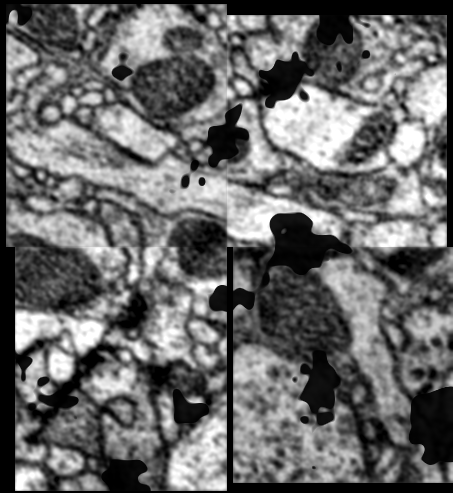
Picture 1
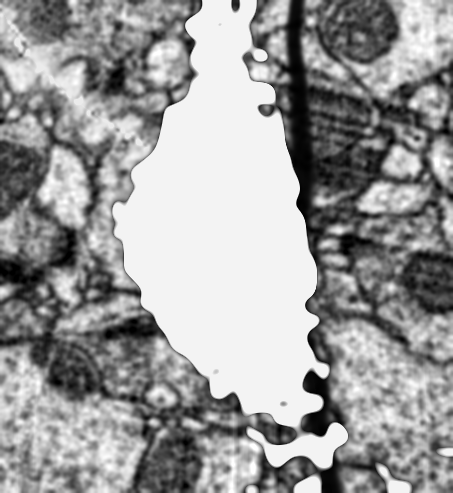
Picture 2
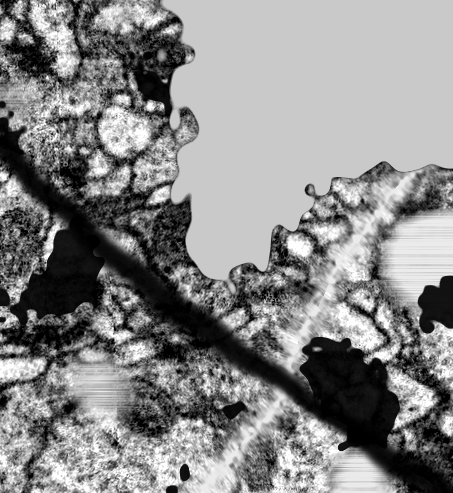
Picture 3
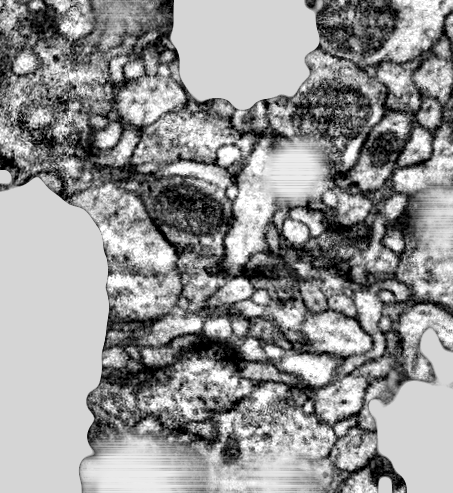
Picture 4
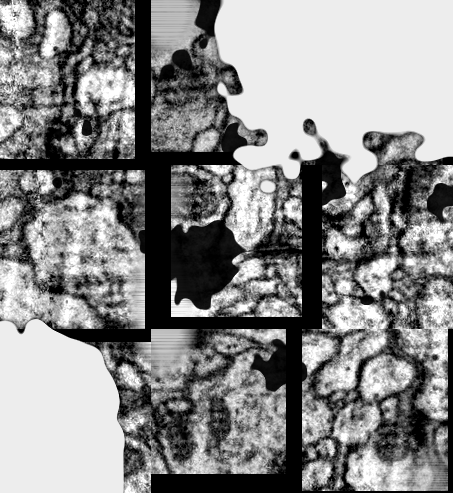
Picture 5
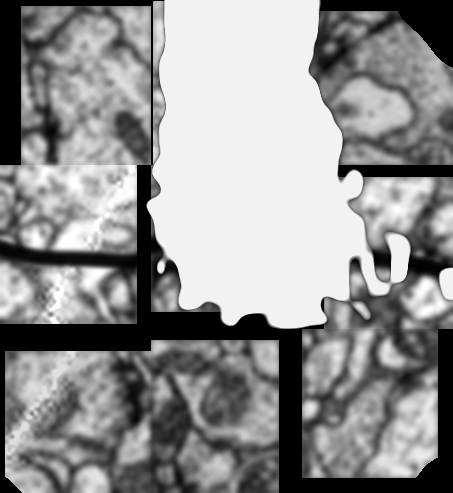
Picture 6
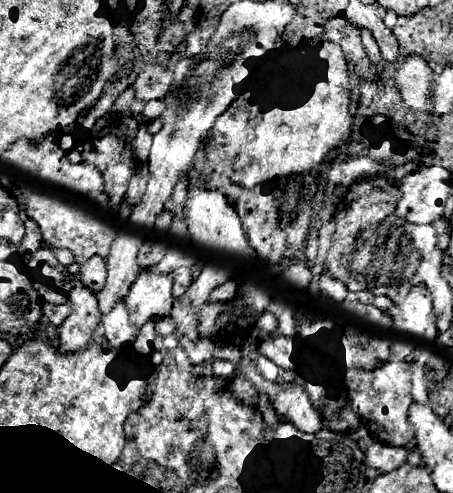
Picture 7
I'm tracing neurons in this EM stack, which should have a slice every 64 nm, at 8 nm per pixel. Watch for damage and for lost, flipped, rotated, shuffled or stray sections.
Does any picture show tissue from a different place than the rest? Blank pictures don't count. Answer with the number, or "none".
1

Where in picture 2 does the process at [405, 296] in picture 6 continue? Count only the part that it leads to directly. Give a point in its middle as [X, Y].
[170, 61]

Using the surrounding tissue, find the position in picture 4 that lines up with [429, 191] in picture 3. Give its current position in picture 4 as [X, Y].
[411, 211]

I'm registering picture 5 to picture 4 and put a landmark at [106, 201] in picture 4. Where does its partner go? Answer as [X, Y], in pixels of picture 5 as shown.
[80, 215]

